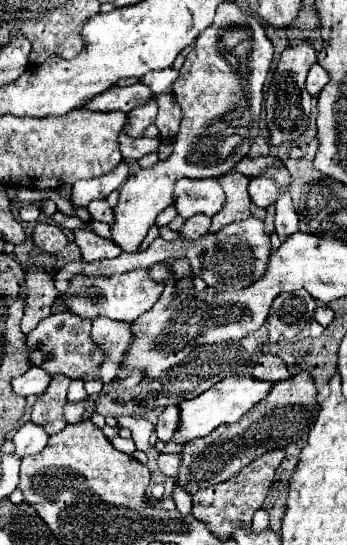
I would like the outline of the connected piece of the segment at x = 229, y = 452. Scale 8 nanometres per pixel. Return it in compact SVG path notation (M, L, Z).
M300 371L286 381L274 383L268 399L246 413L246 421L242 419L232 425L220 425L208 437L188 441L182 451L182 463L178 475L174 477L174 483L186 493L194 495L198 489L236 477L236 473L240 473L240 469L250 465L256 457L262 457L266 451L278 449L278 443L280 447L286 447L294 441L300 441L310 431L318 409L320 403L316 401L314 377L308 371Z

